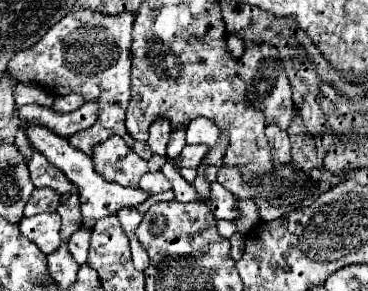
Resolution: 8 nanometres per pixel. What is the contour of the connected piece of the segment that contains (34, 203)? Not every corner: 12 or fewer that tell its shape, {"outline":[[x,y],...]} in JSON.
{"outline":[[36,188],[24,214],[56,212],[60,194]]}

